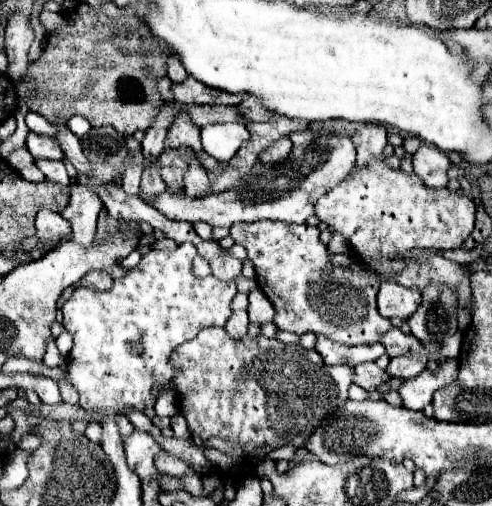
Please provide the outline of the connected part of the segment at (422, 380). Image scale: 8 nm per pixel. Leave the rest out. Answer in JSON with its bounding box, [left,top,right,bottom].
[400,358,458,410]

